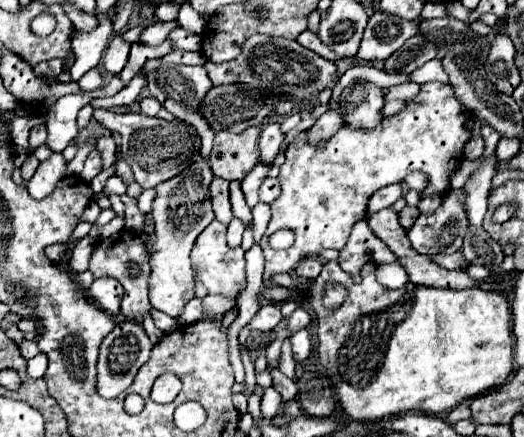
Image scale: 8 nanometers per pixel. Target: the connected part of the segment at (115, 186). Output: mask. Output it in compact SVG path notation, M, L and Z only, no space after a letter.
M111 176L111 178L105 182L103 190L93 196L93 200L97 202L97 200L101 200L101 198L105 198L105 196L111 196L111 194L125 194L125 184L123 184L117 176Z

